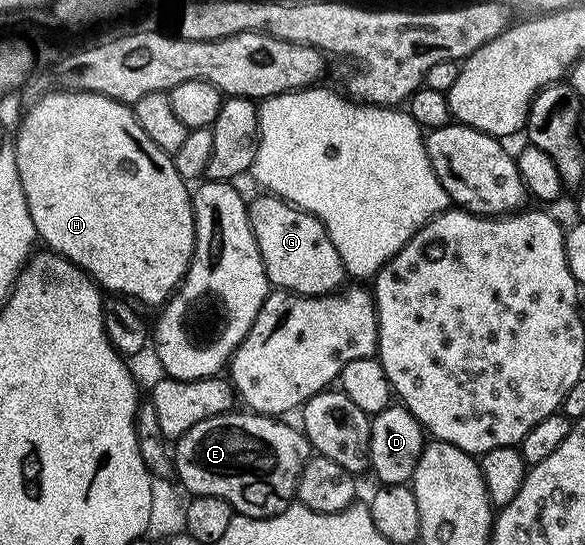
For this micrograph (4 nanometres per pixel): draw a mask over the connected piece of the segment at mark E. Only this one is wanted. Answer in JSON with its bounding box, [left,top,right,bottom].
[173,412,313,518]

